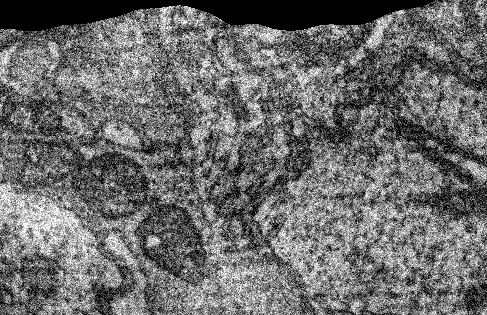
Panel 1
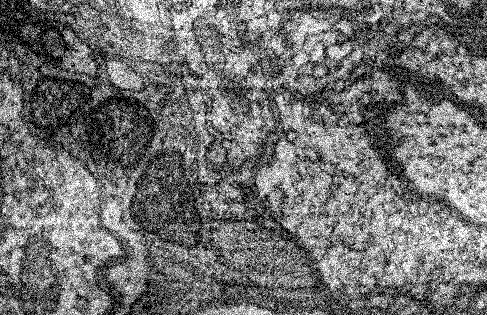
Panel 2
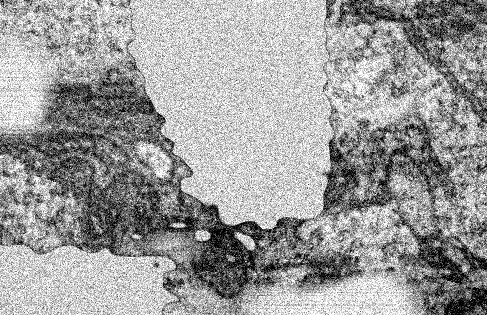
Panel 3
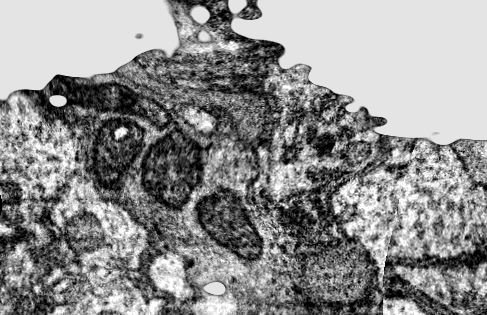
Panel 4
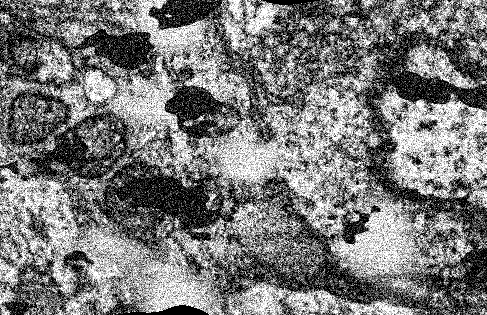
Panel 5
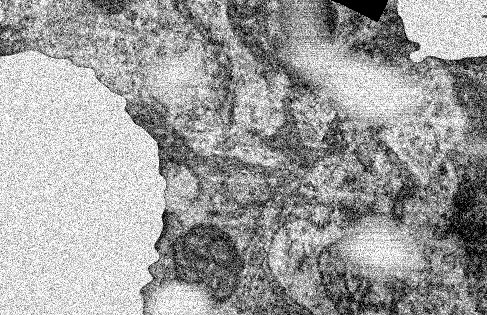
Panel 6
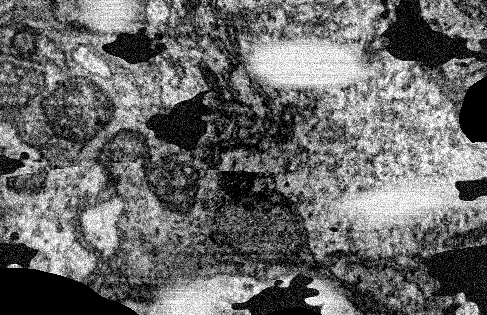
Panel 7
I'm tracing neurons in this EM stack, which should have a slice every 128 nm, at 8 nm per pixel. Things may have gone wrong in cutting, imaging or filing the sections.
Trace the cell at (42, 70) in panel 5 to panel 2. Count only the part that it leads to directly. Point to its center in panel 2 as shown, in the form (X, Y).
(79, 58)

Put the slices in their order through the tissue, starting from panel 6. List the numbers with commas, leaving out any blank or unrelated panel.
6, 3, 4, 7, 1, 2, 5

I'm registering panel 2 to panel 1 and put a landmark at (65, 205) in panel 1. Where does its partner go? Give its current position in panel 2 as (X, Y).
(77, 160)

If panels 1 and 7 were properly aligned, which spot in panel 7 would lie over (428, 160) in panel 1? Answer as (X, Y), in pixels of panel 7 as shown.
(373, 122)

